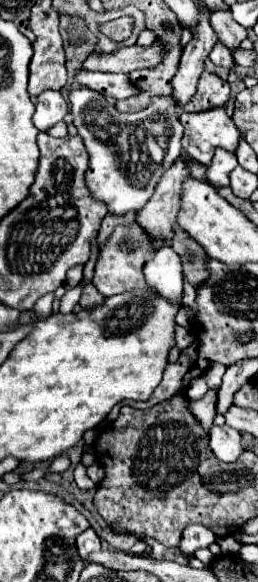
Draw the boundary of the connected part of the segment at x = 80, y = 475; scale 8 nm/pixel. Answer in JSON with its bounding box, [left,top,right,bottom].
[75,462,95,488]

